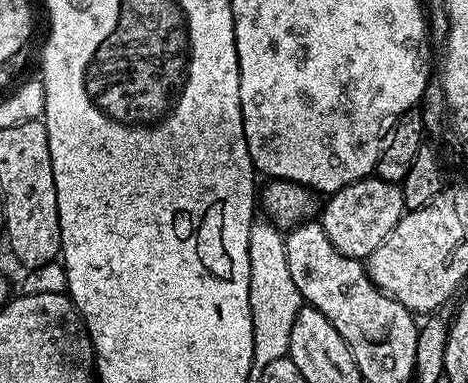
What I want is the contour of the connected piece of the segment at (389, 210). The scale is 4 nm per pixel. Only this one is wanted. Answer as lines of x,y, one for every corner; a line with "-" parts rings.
376,175
354,181
348,187
329,194
325,201
326,206
320,214
324,235
332,239
332,247
336,247
340,255
359,259
369,259
372,251
376,251
376,247
388,239
392,227
396,227
403,213
407,212
401,184
382,181

